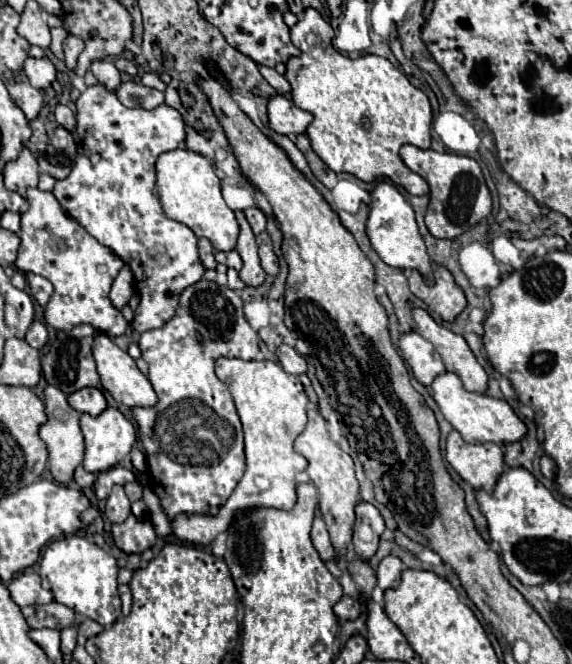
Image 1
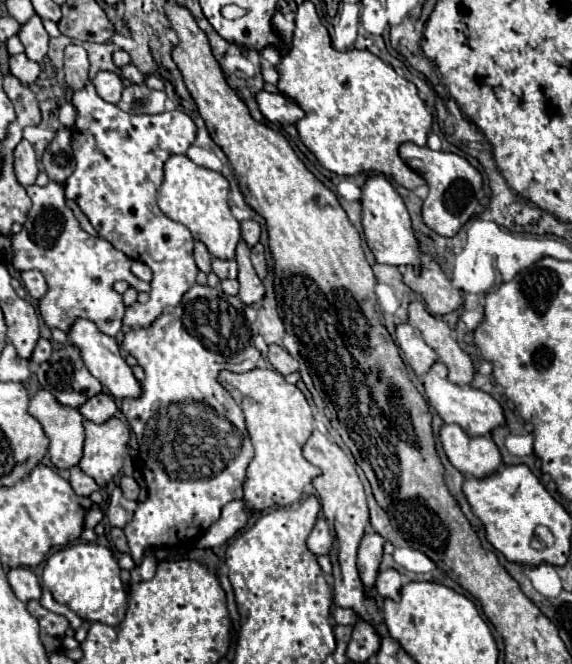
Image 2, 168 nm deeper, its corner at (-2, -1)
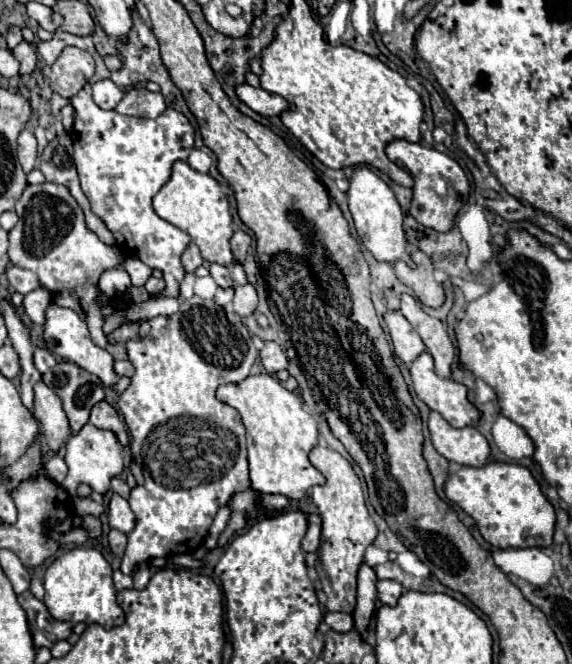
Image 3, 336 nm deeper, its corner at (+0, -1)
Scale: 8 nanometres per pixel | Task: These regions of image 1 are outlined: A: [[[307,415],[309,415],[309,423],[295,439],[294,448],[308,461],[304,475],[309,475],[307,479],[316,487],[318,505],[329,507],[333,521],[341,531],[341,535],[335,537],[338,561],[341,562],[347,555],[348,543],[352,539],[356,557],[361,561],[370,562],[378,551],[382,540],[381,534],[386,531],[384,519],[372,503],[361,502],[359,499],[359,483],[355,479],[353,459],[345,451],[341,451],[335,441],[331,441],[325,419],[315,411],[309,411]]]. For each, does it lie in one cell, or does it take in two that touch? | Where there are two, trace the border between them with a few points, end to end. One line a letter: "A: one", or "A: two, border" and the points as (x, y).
A: two, border (360, 502), (354, 509), (355, 519), (352, 528), (352, 538)

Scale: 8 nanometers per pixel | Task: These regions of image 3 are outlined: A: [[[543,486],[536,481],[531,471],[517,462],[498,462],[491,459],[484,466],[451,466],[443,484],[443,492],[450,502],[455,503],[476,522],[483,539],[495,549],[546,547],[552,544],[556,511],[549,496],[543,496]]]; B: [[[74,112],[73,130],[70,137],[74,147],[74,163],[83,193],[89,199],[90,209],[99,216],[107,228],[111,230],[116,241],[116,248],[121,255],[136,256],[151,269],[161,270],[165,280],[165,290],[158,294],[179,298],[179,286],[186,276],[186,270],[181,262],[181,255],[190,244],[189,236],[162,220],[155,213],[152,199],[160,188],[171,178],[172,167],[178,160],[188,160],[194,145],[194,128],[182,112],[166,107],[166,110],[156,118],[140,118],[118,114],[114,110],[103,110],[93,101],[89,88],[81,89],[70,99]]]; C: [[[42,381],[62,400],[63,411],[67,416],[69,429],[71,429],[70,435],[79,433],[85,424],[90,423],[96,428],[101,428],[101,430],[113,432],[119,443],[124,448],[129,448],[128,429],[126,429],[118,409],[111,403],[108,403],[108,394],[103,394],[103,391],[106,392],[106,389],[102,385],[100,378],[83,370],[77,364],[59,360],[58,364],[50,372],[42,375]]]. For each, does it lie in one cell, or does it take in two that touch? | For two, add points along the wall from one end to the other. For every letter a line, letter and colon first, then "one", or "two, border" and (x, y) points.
A: one
B: one
C: two, border (106, 399), (103, 398), (90, 410), (90, 422)

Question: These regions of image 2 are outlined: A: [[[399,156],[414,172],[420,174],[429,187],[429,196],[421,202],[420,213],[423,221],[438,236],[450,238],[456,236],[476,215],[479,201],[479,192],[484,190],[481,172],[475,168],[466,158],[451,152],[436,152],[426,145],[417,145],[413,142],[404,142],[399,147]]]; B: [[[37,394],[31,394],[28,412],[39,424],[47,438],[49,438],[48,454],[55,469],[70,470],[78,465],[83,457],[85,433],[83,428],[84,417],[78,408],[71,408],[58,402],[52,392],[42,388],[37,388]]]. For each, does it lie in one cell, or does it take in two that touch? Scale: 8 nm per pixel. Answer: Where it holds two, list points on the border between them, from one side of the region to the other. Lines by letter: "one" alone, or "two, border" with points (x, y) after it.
A: one
B: one

